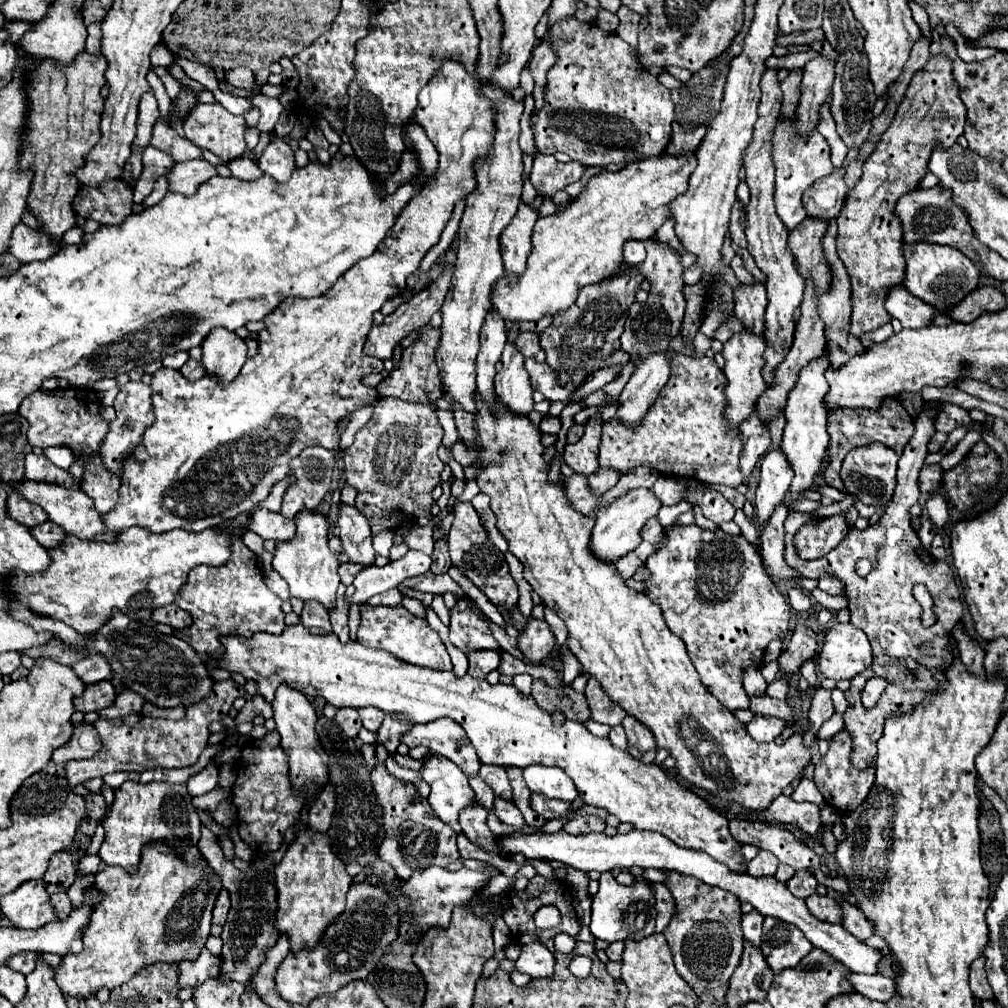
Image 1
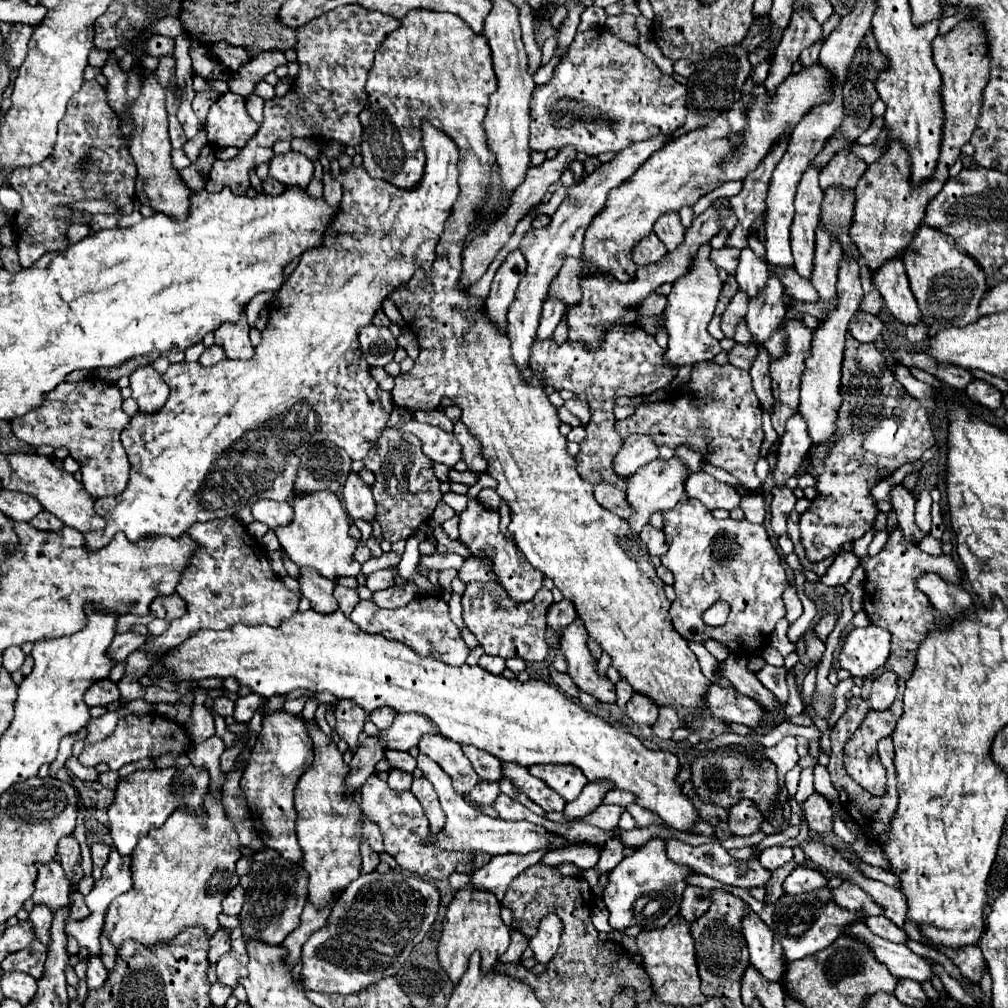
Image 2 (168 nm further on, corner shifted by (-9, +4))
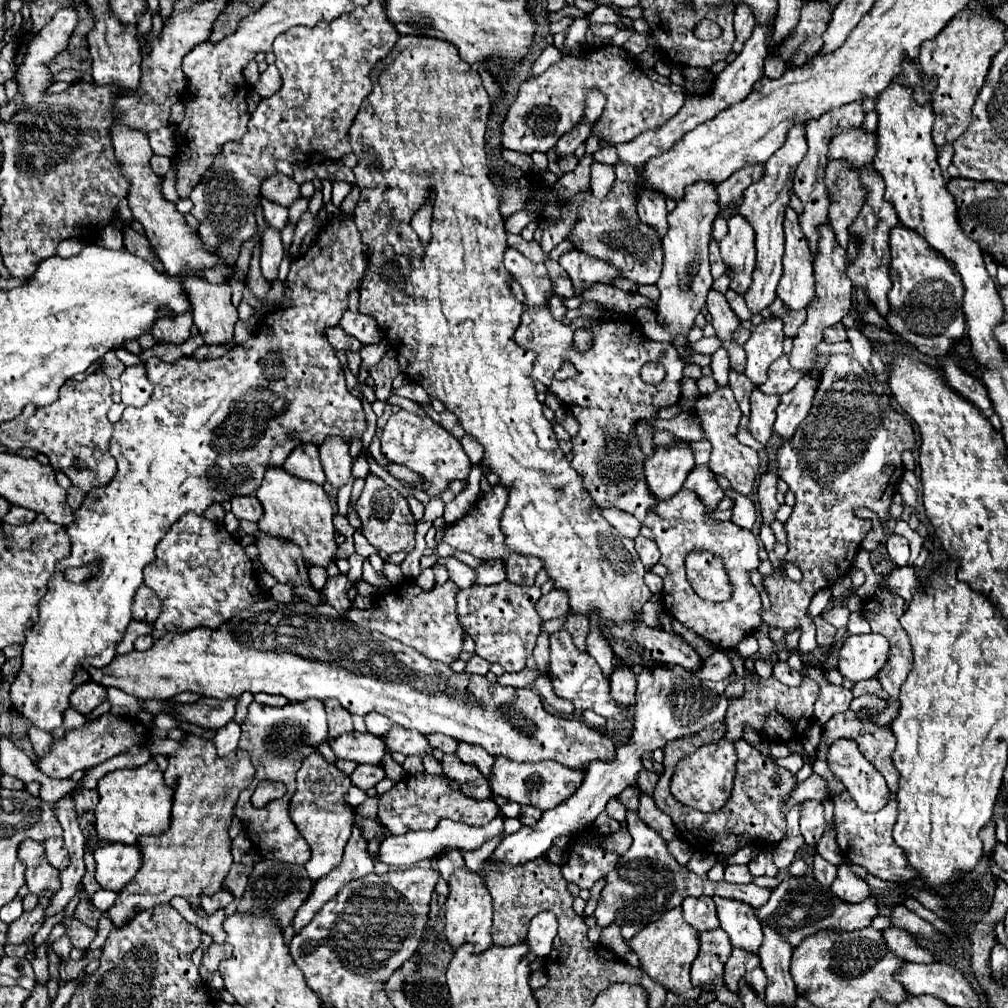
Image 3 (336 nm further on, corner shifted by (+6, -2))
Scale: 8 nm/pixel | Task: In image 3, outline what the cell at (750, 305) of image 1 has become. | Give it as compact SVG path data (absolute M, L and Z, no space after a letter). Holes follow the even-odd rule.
M743 216L729 218L729 232L719 242L721 256L725 262L725 274L731 278L729 288L745 294L751 284L751 274L755 270L755 232Z

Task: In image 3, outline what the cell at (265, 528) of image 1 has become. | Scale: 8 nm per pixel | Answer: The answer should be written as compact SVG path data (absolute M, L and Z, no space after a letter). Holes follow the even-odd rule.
M237 496L231 500L233 506L233 514L239 520L247 520L247 522L259 522L263 516L263 508L261 502L255 496Z

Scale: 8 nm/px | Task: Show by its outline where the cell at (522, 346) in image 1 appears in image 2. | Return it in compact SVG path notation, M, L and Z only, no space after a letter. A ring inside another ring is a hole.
M552 296L550 300L546 298L544 300L544 306L542 306L542 314L540 314L540 326L538 326L538 338L544 340L544 338L552 338L560 318L564 316L566 312L566 304L562 300L556 298L556 302L552 302Z

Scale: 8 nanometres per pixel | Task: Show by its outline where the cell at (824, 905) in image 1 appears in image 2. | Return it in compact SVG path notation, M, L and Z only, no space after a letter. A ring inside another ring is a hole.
M842 882L834 892L834 902L838 906L844 906L846 910L864 910L870 916L882 916L884 908L874 902L870 894L866 894L858 884L854 882Z

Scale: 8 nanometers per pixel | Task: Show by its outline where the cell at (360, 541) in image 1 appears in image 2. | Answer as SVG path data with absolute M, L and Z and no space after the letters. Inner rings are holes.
M354 472L348 474L346 484L342 488L342 496L344 496L344 506L352 518L364 518L368 522L376 518L376 504L372 492L358 474Z

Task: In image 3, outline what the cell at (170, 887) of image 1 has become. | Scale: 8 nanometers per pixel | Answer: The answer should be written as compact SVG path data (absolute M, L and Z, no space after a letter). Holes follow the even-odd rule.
M193 734L187 736L185 740L181 740L181 744L183 744L181 750L169 756L169 766L165 770L165 782L171 782L169 786L173 788L171 826L163 834L137 838L137 848L141 852L141 868L135 874L135 878L117 894L115 904L107 910L107 916L115 928L123 928L139 912L143 912L147 908L155 908L159 904L167 904L175 896L181 896L193 908L199 908L201 896L211 896L221 890L221 882L233 864L233 858L229 854L229 850L231 850L229 826L231 826L237 796L241 790L245 790L251 784L253 774L255 774L253 766L249 762L249 754L245 750L237 748L229 756L219 758L215 754L215 746L211 740L203 740Z

